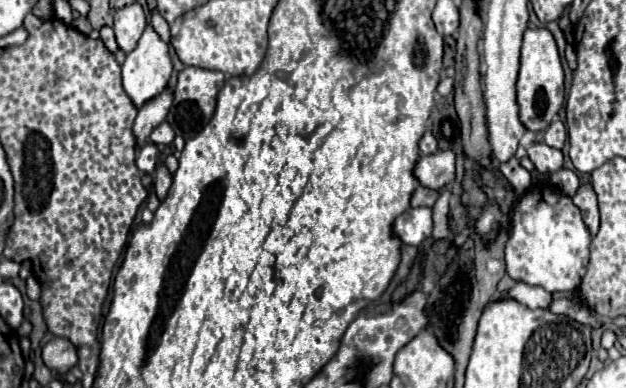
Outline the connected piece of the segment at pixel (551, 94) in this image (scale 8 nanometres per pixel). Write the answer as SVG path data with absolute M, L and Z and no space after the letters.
M527 28L523 36L523 46L521 46L517 102L521 110L521 122L525 122L529 130L543 132L551 124L553 116L559 112L565 100L565 92L561 94L561 82L563 82L561 78L563 78L563 66L561 66L561 58L559 58L553 34L547 28Z

